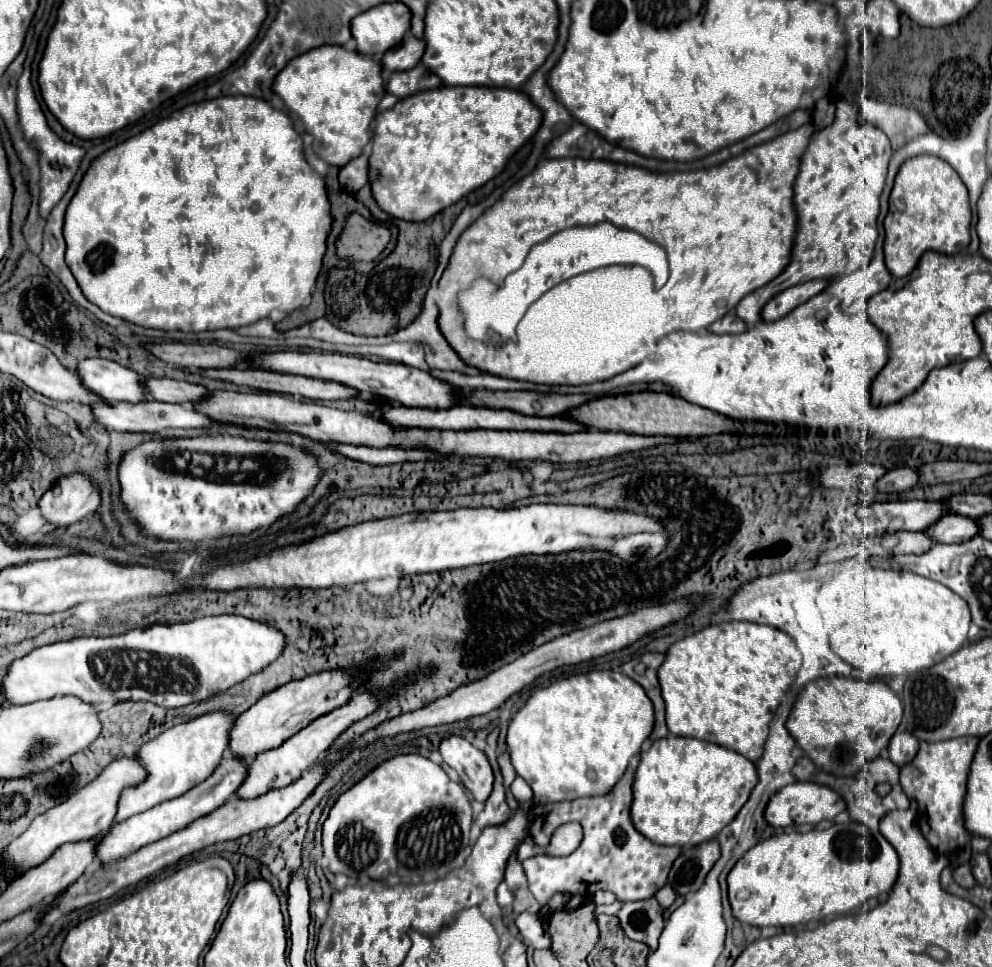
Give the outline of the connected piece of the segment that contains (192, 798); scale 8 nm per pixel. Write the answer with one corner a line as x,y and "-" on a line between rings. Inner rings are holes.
226,755
222,759
222,763
216,767
216,771
204,781
200,783
198,787
192,787
190,791
186,791
184,795
176,797
176,799
170,799
170,801
164,801
144,813
138,813
114,827
110,827
110,831
106,833
106,837
102,839
102,843
98,845
98,851
96,851
96,859
106,865
108,861
112,859
120,859
120,857
126,857
134,851
138,851
140,847
148,845
148,843
154,843
158,839
164,839
164,835
170,835
170,833
176,833
184,827
188,827
188,823
200,819
202,815
208,815
212,813
216,807
220,807
222,803
226,803
226,799
230,795
234,795
238,791
238,787
242,785
242,781
246,779
246,769
248,769
248,763
236,755

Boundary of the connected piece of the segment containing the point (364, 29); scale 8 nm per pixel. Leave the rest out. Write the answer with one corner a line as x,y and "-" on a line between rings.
400,1
368,9
352,19
352,35
358,43
358,51
368,57
384,55
404,39
410,21
412,13

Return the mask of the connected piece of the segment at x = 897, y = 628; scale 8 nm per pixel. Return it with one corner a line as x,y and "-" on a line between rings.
852,565
824,579
818,591
816,605
824,619
832,651
870,677
912,675
920,669
930,669
968,643
968,629
972,621
968,603
938,581
920,577
916,573

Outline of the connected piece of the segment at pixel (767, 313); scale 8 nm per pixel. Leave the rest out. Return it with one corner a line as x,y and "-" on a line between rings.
814,279
808,283
800,283
794,285
786,291
782,291
780,295
776,295
762,311
762,319
764,321
776,321
782,319
784,315
788,315
792,309
796,309
800,303
806,303
808,299
816,297
824,287
828,287
832,281
828,279

